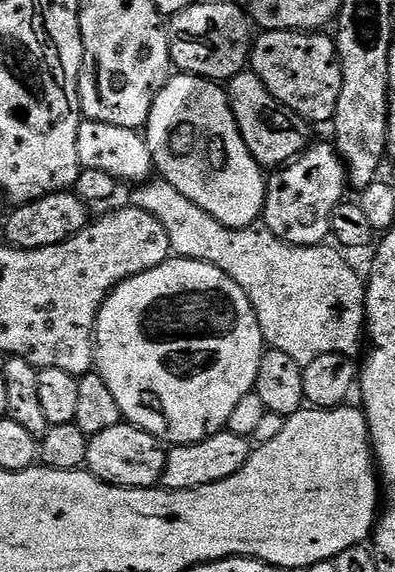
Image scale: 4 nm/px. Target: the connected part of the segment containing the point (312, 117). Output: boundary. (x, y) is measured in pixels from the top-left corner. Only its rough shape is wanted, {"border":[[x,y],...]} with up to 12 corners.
{"border":[[271,29],[249,68],[307,123],[333,122],[333,36]]}

